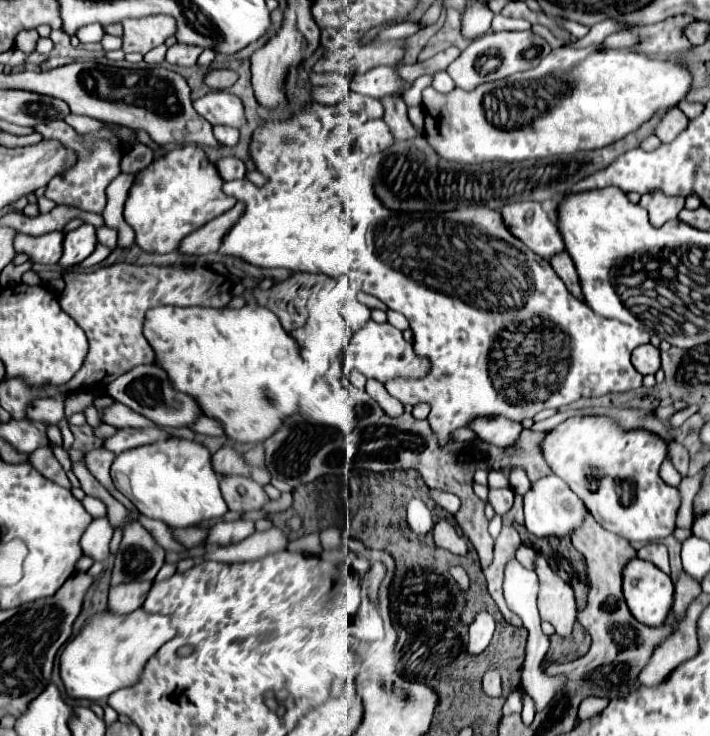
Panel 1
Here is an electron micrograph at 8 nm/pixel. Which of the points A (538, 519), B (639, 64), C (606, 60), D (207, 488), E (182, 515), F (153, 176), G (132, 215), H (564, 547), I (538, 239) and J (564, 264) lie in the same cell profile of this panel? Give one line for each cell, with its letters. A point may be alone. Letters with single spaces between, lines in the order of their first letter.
A
B C
D E
F G
H
I
J

